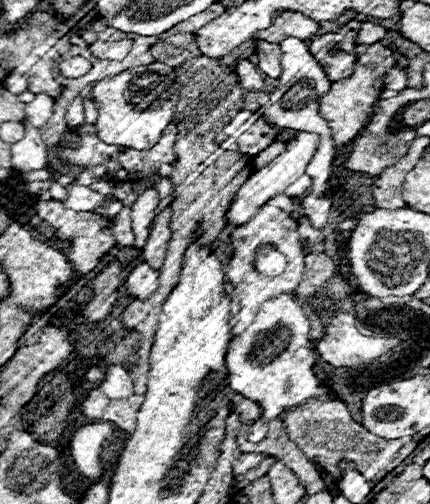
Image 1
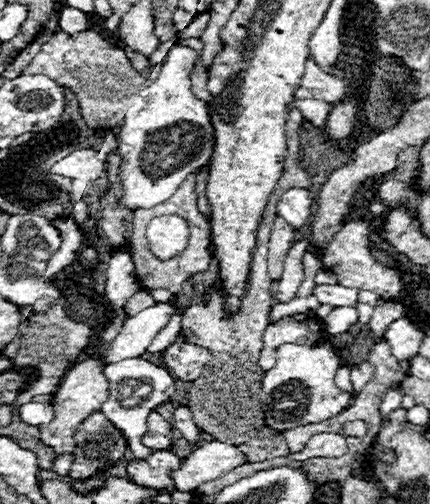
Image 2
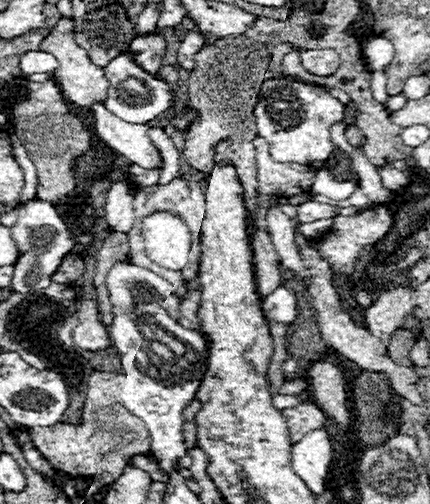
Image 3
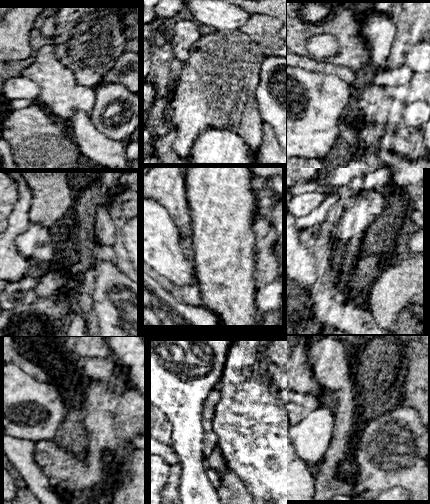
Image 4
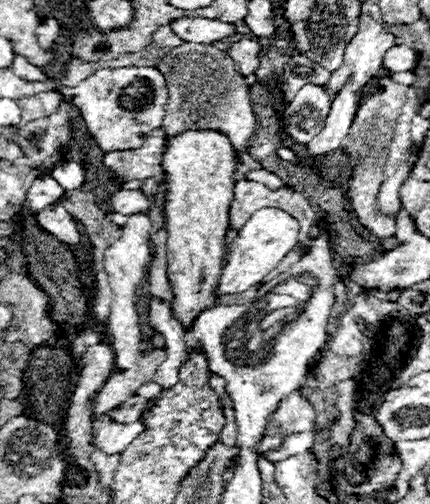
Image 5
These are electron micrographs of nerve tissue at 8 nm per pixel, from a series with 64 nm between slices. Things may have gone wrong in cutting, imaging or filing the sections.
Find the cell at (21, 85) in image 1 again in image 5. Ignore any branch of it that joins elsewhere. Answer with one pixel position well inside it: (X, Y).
(0, 53)

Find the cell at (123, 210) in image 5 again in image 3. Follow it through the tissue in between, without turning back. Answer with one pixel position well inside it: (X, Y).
(308, 212)

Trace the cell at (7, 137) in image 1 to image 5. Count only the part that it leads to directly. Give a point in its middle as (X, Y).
(6, 112)

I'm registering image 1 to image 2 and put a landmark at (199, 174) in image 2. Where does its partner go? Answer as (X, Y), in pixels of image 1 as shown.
(237, 318)

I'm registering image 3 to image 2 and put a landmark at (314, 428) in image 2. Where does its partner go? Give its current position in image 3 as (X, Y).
(306, 78)

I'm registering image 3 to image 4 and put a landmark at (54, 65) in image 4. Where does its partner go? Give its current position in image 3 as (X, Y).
(70, 37)

